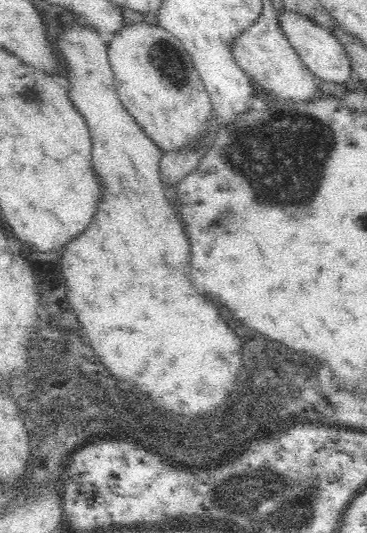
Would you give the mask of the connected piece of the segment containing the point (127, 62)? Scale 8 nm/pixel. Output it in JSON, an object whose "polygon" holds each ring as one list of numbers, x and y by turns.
{"polygon":[[138,22,133,23,131,26,125,25,117,34,114,34,114,38,111,41,109,47,109,62,113,66,113,74,115,74,115,90,123,102,123,106,127,108,127,112,133,116,134,121,141,126,141,129,144,130,144,133,161,149,163,154,181,154,181,151,188,151,189,149,198,149,199,145,207,145,205,149,206,154,202,157,205,158,209,154,208,150,214,142,217,132,212,132,210,130,210,120,214,114,212,107,212,100,206,91,206,87,203,84,203,81,200,79,199,73,192,63,189,53,181,46,181,43,175,38,172,34,169,34,164,28,161,28,159,25,149,25,148,22]]}

